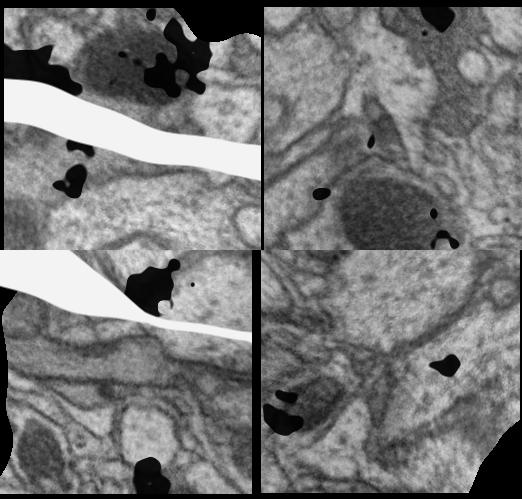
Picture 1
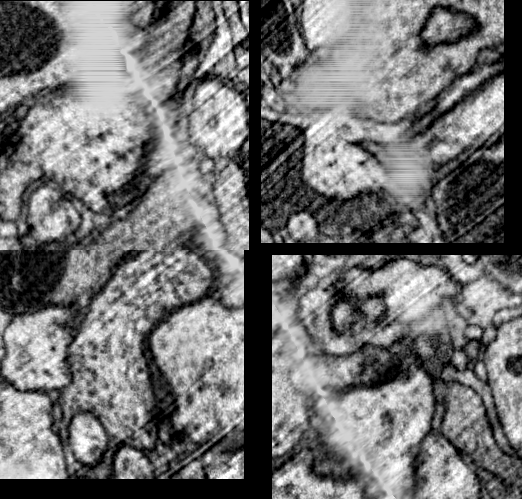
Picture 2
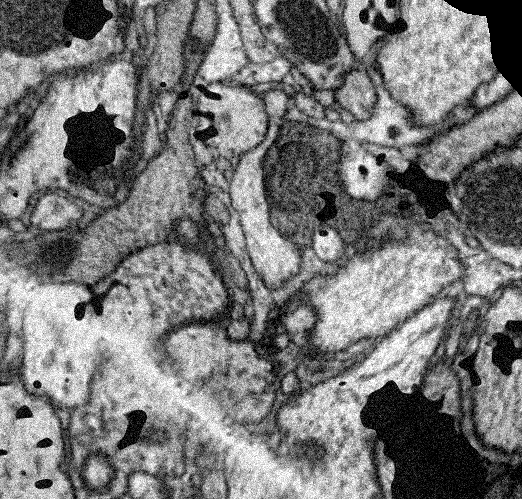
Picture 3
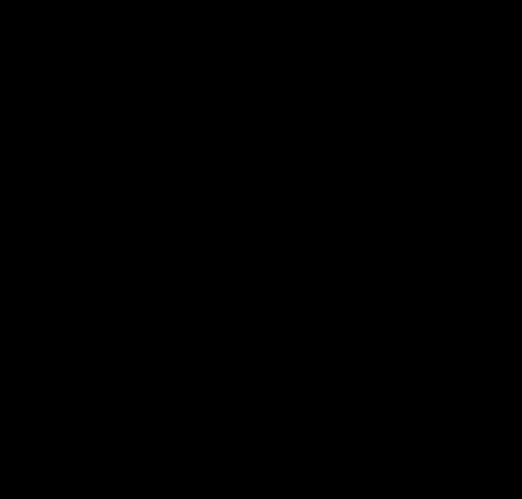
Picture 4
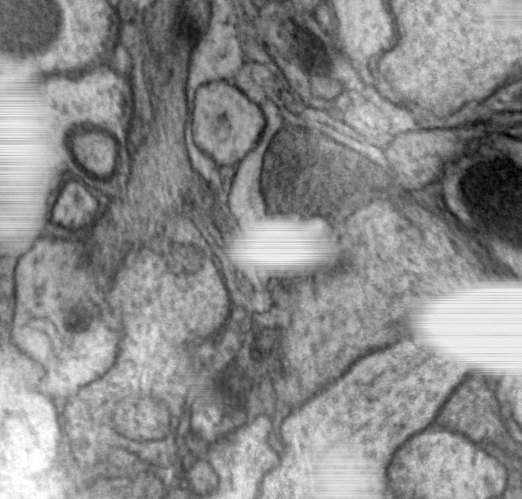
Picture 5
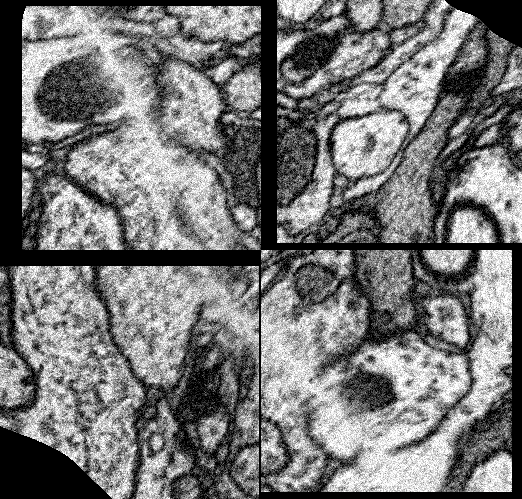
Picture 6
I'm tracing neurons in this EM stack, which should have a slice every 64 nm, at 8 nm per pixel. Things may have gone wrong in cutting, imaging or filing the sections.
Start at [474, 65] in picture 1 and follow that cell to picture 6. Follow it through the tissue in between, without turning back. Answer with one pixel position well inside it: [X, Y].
[244, 215]

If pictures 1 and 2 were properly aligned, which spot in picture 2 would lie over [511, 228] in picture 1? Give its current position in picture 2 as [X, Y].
[474, 333]

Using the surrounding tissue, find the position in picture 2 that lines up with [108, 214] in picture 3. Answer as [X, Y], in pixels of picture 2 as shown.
[106, 219]

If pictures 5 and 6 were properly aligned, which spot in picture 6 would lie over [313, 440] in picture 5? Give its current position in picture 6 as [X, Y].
[112, 391]

